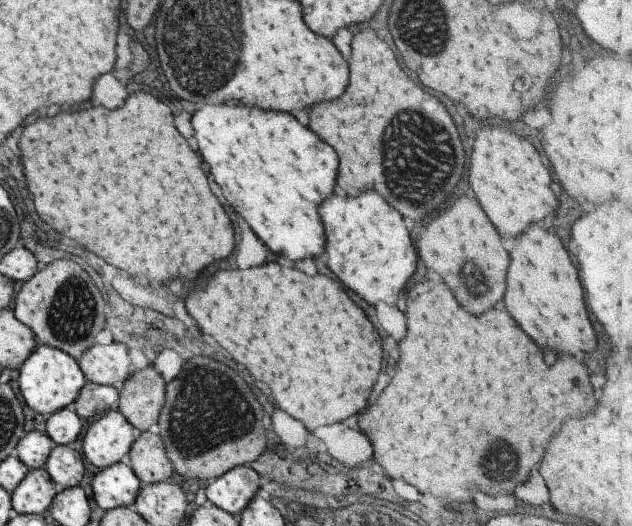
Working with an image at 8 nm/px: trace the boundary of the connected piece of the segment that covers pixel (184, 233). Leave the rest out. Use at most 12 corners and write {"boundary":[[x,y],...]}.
{"boundary":[[152,94],[22,132],[40,218],[150,282],[234,230]]}

